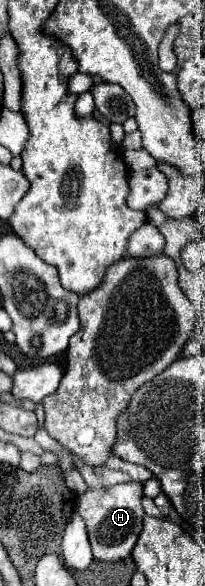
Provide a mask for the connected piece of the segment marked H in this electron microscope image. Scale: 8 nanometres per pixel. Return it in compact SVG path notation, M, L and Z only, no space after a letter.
M129 481L129 483L119 483L107 489L87 489L79 499L77 499L77 513L83 517L87 525L87 535L89 543L93 549L93 557L103 563L111 561L121 561L131 555L137 537L143 529L143 507L141 507L141 497L143 497L143 483L141 481Z

